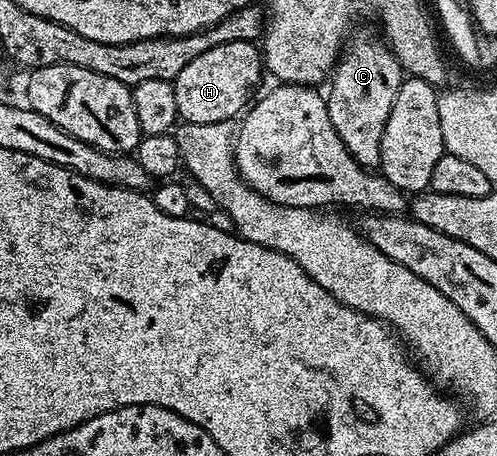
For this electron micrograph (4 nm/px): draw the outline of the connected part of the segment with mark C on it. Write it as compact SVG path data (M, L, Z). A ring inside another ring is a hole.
M351 35L328 77L330 92L325 93L328 118L332 118L336 134L340 134L340 142L344 142L354 161L367 170L377 169L382 163L380 142L384 126L388 114L392 114L392 102L396 102L396 94L404 79L402 64L389 47L378 40Z

